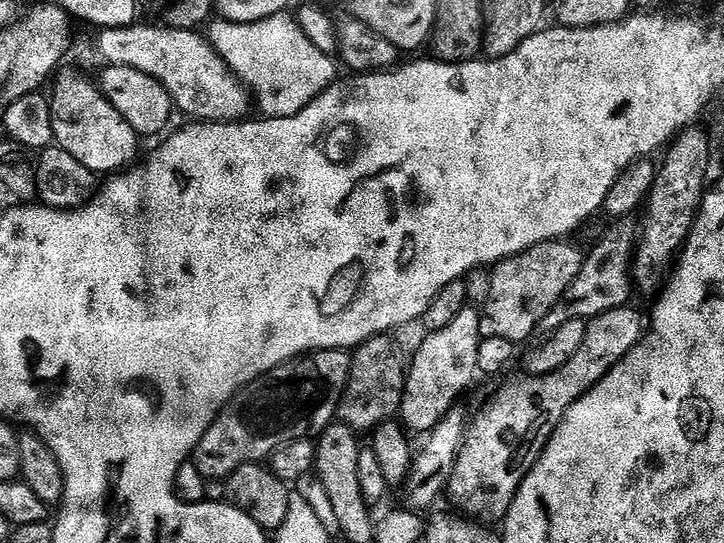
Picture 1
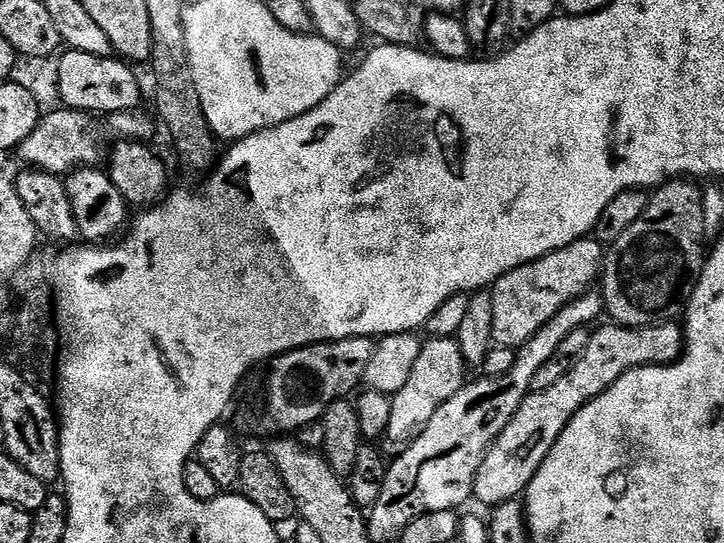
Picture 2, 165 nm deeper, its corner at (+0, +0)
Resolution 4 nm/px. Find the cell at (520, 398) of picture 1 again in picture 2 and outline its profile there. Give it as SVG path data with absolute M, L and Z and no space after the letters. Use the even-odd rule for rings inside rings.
M676 322L662 324L658 328L647 330L629 330L619 326L607 327L597 327L595 329L597 332L593 331L589 335L588 345L580 356L580 361L565 376L558 378L558 382L554 382L554 386L550 386L550 390L542 390L524 397L520 408L510 418L510 422L502 430L502 434L498 434L495 442L488 447L488 452L484 456L484 461L472 487L477 501L480 499L482 503L488 504L487 506L495 506L523 497L524 493L528 491L528 483L532 481L537 470L542 467L542 457L550 454L550 450L554 446L554 442L558 442L562 430L566 430L568 423L590 401L598 398L610 386L614 386L614 382L618 382L618 378L622 378L633 368L674 364L684 351L684 333L681 325Z

